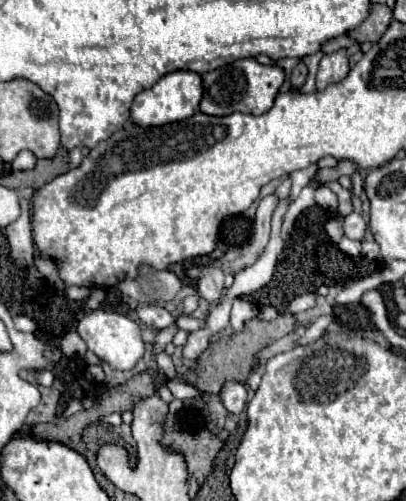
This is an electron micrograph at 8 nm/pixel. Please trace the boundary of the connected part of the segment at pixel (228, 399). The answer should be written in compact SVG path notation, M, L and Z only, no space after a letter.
M226 383L220 391L222 403L230 413L240 413L248 403L248 393L244 383Z

